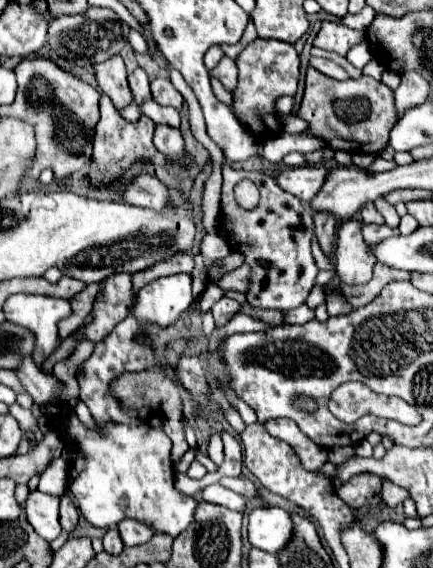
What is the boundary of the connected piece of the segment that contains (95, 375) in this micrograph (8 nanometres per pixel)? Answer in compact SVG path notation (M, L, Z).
M178 273L178 275L168 275L168 277L158 277L156 281L148 283L146 287L140 289L138 297L136 297L136 303L128 315L128 319L120 321L114 331L96 345L94 353L84 361L82 365L82 371L78 373L78 383L80 383L80 399L88 405L96 425L102 429L102 433L96 433L96 431L88 431L76 415L72 417L64 417L60 421L60 433L70 439L72 443L76 443L82 451L84 451L84 457L80 459L74 459L70 463L70 469L68 469L68 475L70 475L70 481L68 481L68 487L70 491L74 493L76 497L76 503L80 507L80 511L84 513L84 517L94 525L94 527L104 527L104 529L110 529L110 527L116 527L120 521L124 519L134 519L134 521L140 521L148 527L152 527L156 533L166 533L170 537L178 537L190 523L192 523L192 515L194 515L194 509L196 509L196 499L190 499L186 495L182 495L176 487L174 487L174 465L172 465L172 459L170 459L170 439L164 435L162 431L162 423L156 421L156 417L148 417L146 421L140 421L136 417L130 417L130 411L122 411L118 401L114 397L108 395L108 383L126 373L126 371L144 371L144 369L154 369L158 367L158 359L154 357L154 351L152 351L152 339L150 335L146 333L146 339L142 343L136 343L134 337L138 333L144 331L142 323L144 321L152 321L152 323L158 323L158 325L170 325L172 321L176 321L176 317L186 311L192 303L192 275L190 273Z

